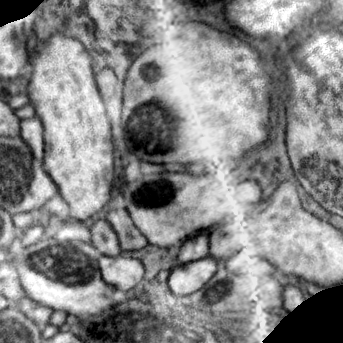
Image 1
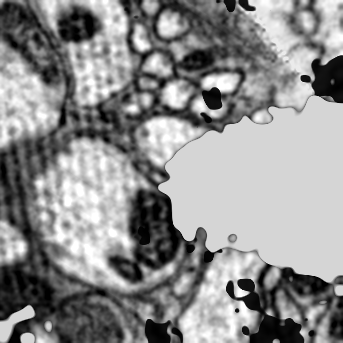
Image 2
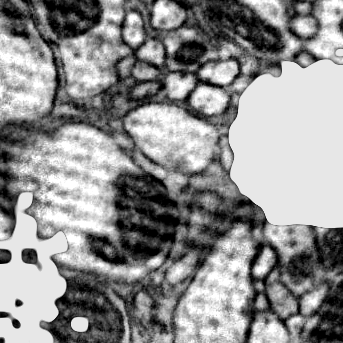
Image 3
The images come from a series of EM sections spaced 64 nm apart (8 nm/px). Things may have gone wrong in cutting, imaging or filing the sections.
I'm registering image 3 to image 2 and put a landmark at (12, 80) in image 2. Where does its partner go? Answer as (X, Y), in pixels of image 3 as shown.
(7, 72)

